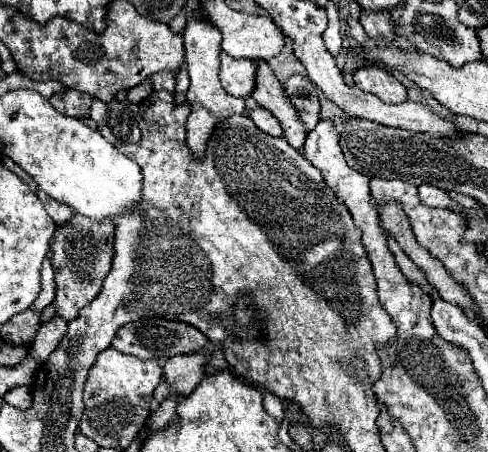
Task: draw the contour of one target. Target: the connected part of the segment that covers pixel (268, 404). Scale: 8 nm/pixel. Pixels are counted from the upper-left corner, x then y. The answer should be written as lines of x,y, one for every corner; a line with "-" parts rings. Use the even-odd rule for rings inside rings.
264,393
264,409
266,409
278,423
282,423
282,419
284,419
282,399
278,399
278,397
272,395
272,393

